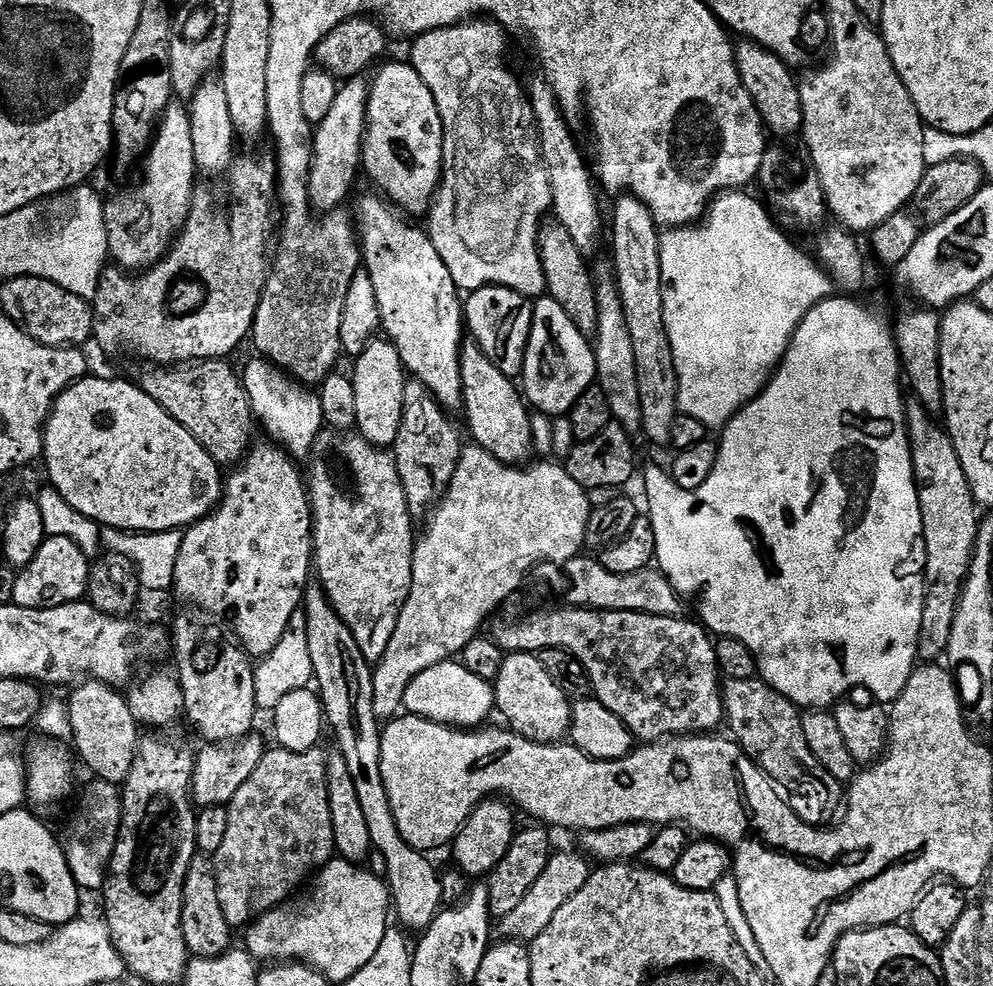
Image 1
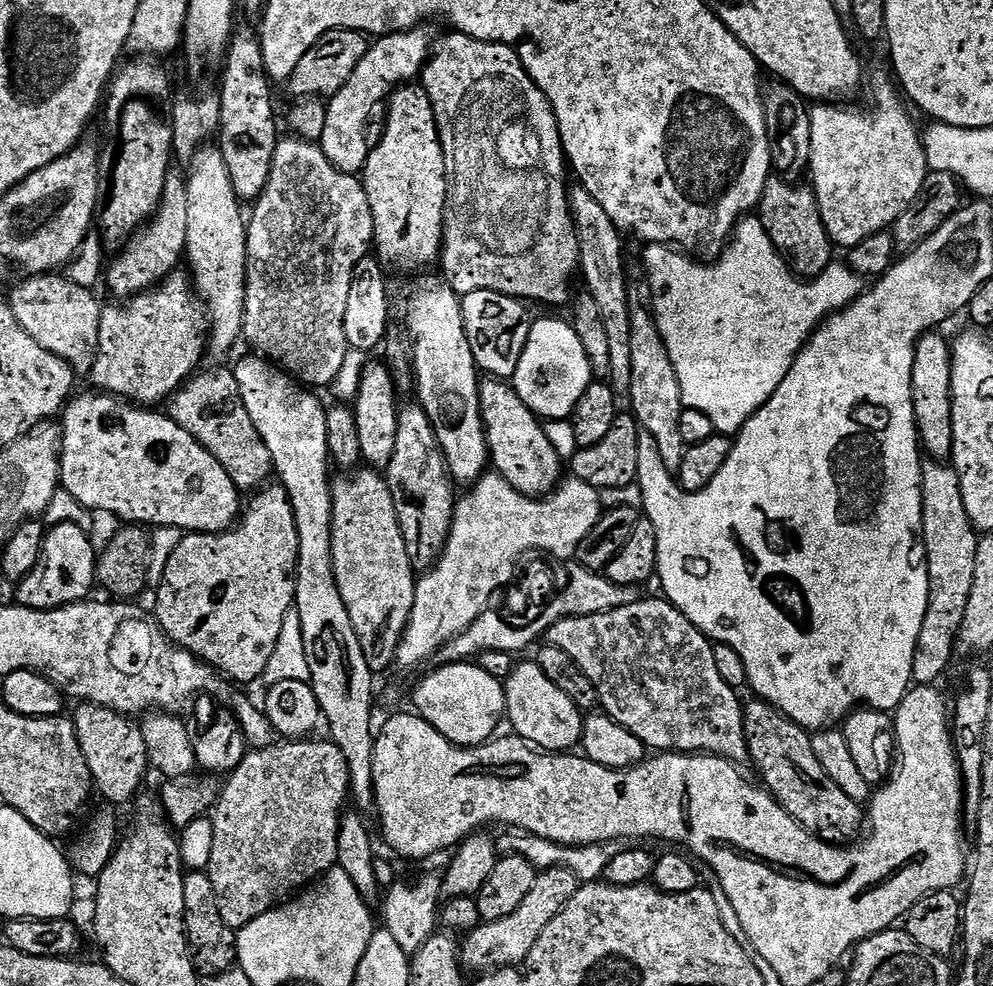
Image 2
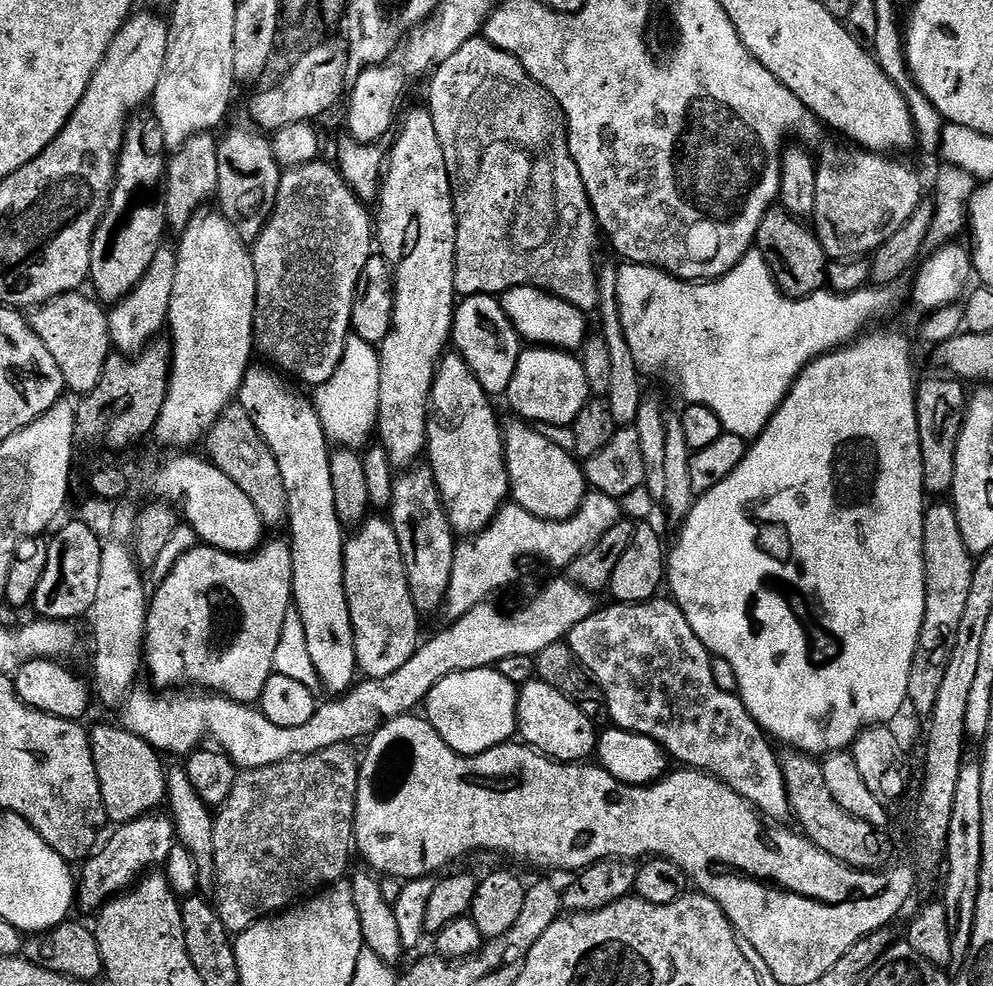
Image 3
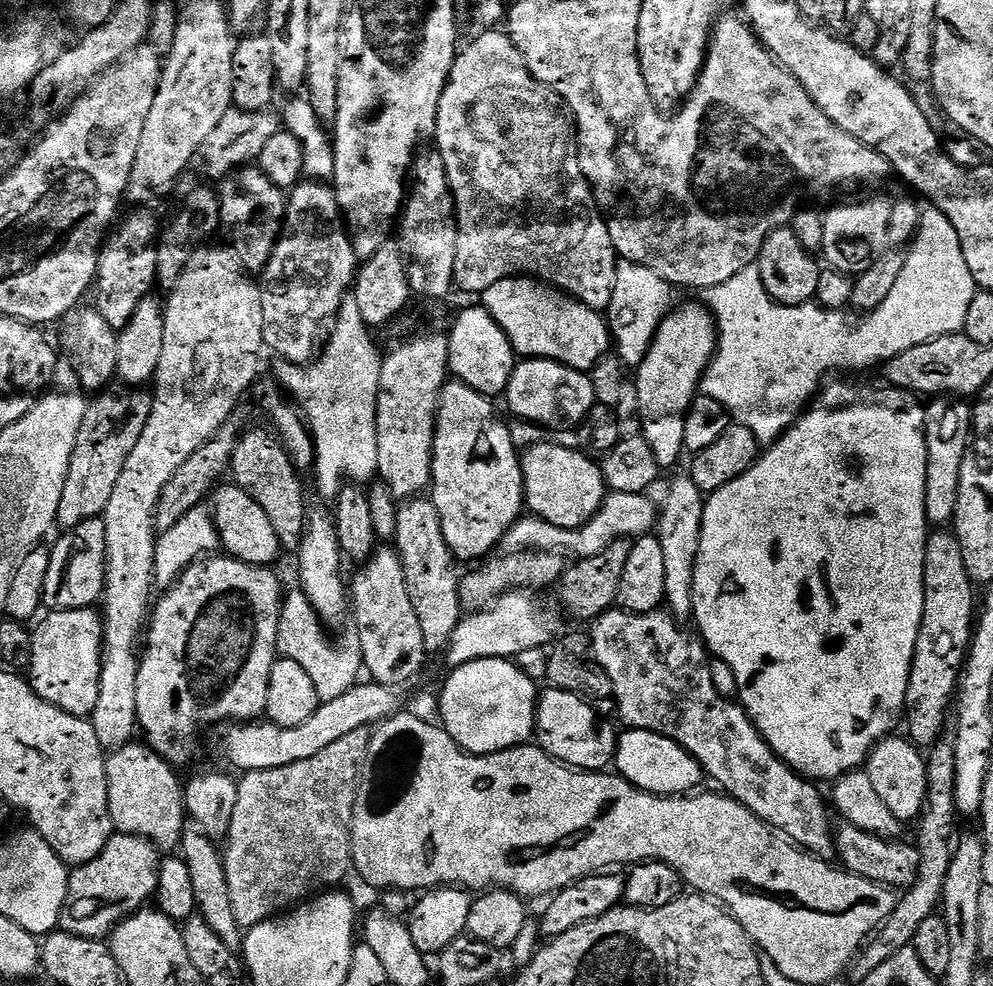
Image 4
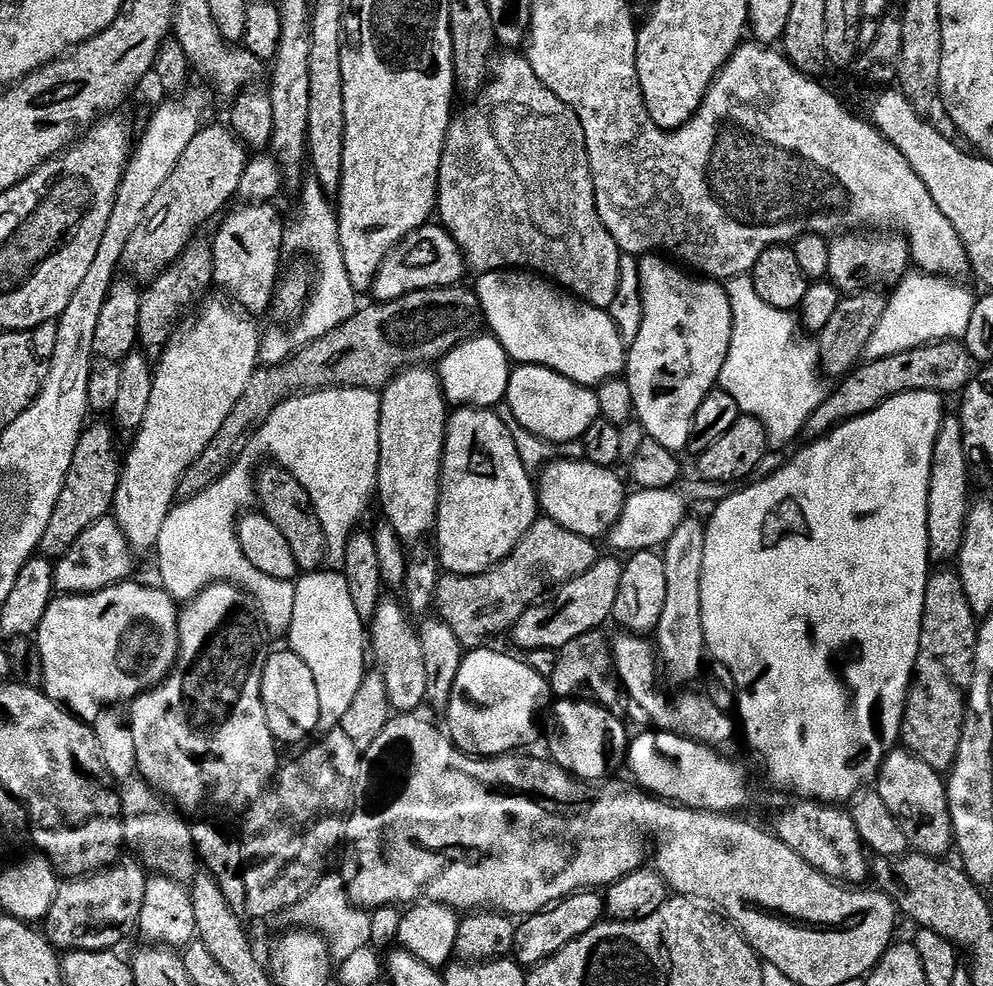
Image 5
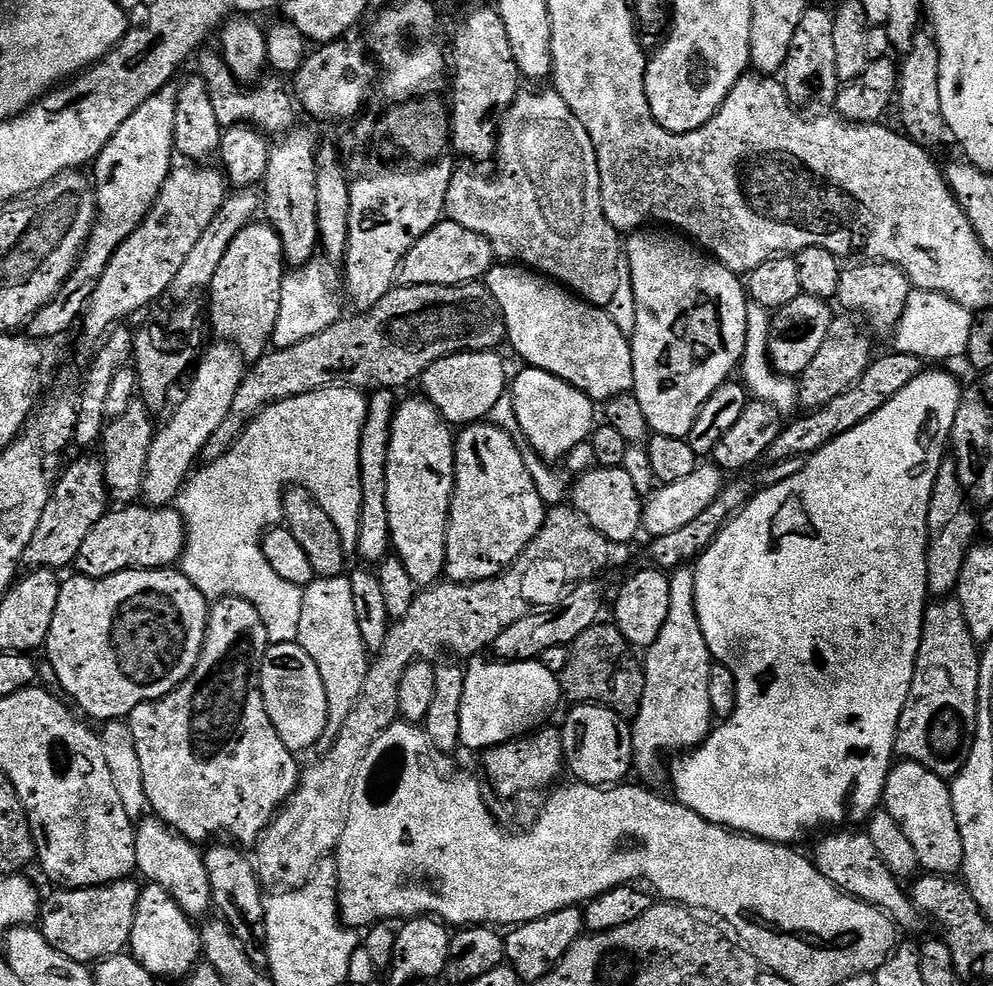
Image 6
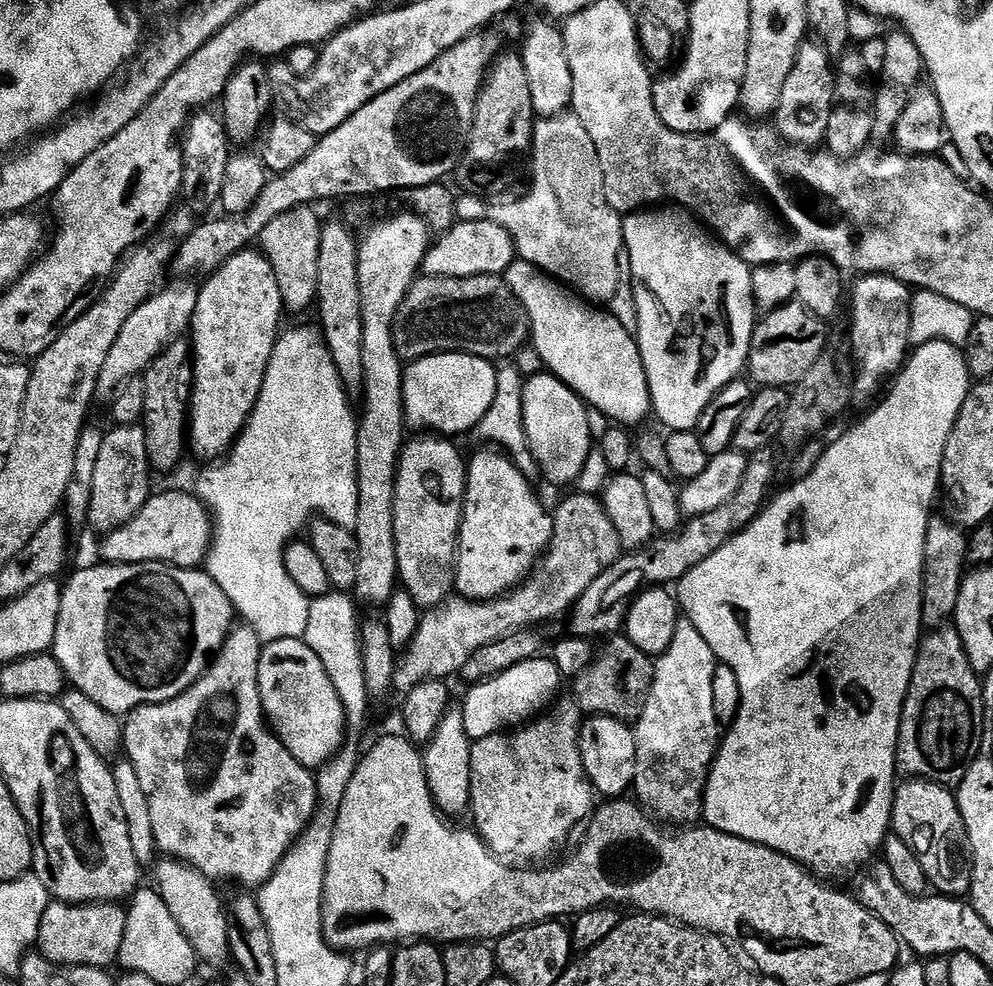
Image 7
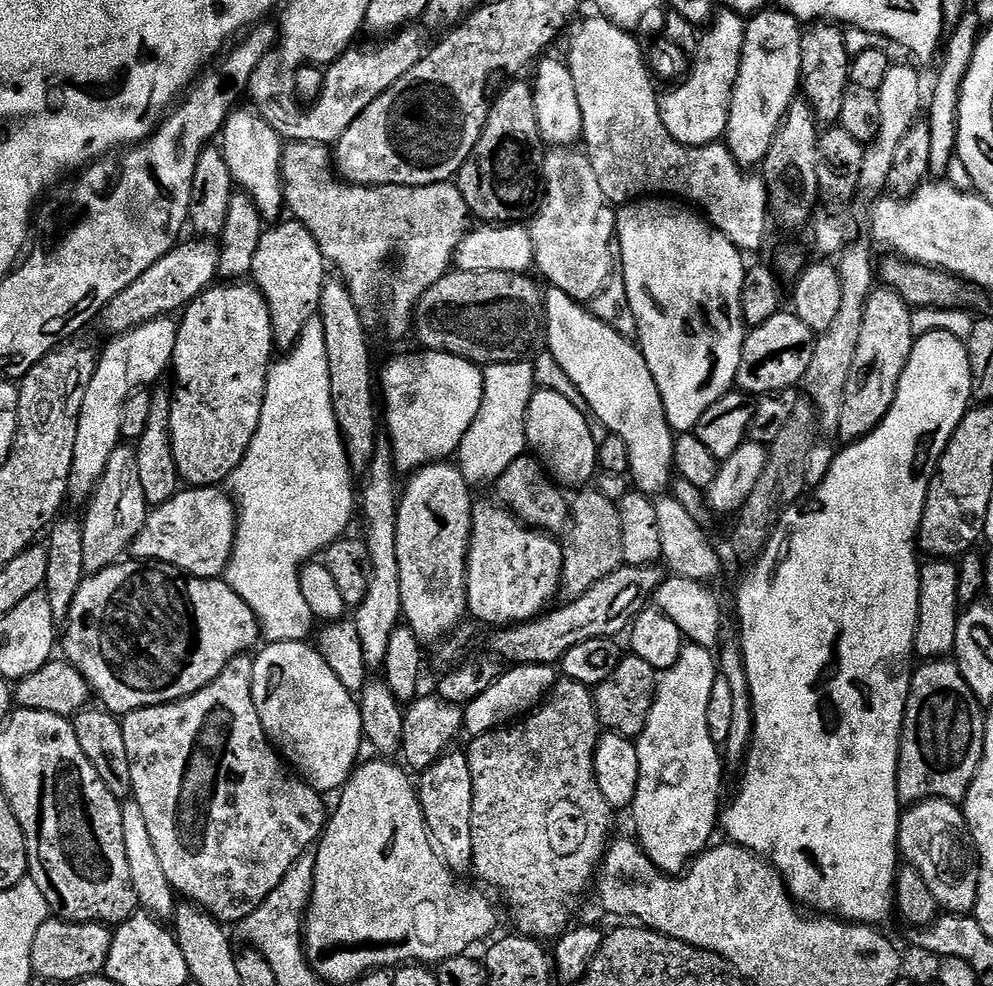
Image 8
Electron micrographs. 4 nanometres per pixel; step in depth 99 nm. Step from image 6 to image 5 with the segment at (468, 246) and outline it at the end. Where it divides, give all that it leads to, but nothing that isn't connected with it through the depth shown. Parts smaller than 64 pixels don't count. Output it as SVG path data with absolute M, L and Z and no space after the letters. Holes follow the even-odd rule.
M439 222L423 224L416 232L411 232L396 248L388 252L378 274L372 279L371 295L377 301L397 300L411 292L427 288L451 288L459 285L466 273L464 251Z

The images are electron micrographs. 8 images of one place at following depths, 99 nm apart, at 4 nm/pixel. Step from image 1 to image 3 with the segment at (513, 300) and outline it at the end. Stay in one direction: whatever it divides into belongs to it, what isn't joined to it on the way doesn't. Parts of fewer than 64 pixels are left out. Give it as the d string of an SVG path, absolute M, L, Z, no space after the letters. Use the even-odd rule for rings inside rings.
M492 294L463 297L456 305L450 340L489 397L503 397L514 378L522 351L522 338L516 333L503 303Z

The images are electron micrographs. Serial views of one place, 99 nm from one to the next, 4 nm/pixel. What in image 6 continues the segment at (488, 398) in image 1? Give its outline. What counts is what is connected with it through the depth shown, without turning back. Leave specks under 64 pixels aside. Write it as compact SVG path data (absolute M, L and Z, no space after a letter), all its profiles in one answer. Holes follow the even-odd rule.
M593 467L593 472L588 472L581 478L570 492L571 503L584 515L590 522L590 526L594 526L594 530L601 532L608 543L613 546L619 544L628 544L636 535L641 535L642 525L644 523L644 505L642 493L638 490L638 486L634 486L633 480L630 479L630 474L626 474L623 468L601 468Z

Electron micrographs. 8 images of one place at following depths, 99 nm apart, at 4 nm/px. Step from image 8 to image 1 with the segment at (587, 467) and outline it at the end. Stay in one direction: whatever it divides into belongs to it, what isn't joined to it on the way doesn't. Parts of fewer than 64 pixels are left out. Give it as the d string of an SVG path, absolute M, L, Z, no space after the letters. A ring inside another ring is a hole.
M545 294L539 297L532 304L532 329L528 335L528 348L524 352L522 392L527 403L537 413L556 418L559 412L560 415L567 414L574 406L574 402L578 402L578 398L582 398L586 389L593 387L596 383L596 354L589 337L584 336L578 330L578 326L574 326L574 322L570 322L566 310L562 310L562 306L558 302L554 302L552 296Z

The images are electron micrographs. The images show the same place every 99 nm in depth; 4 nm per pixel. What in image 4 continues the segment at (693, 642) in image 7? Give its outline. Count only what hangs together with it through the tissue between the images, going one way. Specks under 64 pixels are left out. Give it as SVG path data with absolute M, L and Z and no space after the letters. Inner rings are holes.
M691 475L671 477L670 494L658 508L658 535L662 542L662 562L666 565L666 590L664 598L666 608L677 621L691 621L692 586L694 584L694 566L700 545L702 518L704 517L705 493L694 486Z

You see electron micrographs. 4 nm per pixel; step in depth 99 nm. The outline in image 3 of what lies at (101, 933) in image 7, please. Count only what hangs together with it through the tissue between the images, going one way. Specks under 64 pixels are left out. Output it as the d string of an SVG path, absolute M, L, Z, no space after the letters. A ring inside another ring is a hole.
M154 811L147 816L127 820L125 824L115 829L116 833L108 841L107 839L103 841L104 849L102 844L99 851L83 861L84 869L78 872L79 907L81 904L86 911L95 913L121 892L127 892L149 870L167 861L170 850L174 850L178 843L176 826L171 815L160 815L159 811Z

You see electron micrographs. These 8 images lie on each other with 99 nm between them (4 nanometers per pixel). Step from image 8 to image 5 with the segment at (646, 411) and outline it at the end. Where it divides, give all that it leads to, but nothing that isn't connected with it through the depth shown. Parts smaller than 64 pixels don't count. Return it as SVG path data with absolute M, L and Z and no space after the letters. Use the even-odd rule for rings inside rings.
M502 268L494 272L482 272L475 277L474 291L480 300L483 319L488 320L491 335L496 337L509 357L517 365L541 364L553 368L558 374L570 378L576 384L599 386L606 380L619 377L626 368L626 345L614 326L611 311L596 308L587 300L572 295L559 284L531 271Z

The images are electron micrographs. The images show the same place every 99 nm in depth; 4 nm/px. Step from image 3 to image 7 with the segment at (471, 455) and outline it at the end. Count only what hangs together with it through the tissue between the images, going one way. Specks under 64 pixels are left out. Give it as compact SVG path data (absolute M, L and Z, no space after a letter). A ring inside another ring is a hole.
M484 450L488 452L480 452L476 457L467 461L468 481L466 482L466 490L464 491L464 517L460 523L460 539L456 546L456 582L454 592L457 597L465 600L474 600L477 602L491 602L500 599L509 590L515 589L524 583L529 576L532 575L533 568L536 567L538 561L548 550L548 543L552 540L552 518L553 513L544 509L542 501L536 497L536 492L532 489L533 481L529 477L524 476L514 461L505 456L499 450Z

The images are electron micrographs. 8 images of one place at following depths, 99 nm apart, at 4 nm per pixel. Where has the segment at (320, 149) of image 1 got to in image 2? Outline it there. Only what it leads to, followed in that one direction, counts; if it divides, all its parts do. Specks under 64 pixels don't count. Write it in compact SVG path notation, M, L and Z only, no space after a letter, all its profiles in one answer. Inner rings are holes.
M421 26L412 28L409 32L379 37L369 47L362 62L358 62L354 74L350 74L350 79L346 81L346 86L342 86L342 90L338 90L338 94L327 101L326 127L322 129L322 138L318 143L326 158L330 158L330 162L338 170L353 174L363 173L370 151L368 123L379 110L380 103L382 108L397 88L415 81L412 79L415 76L417 79L423 73L424 65L428 63L434 48L434 43L428 37L428 30Z

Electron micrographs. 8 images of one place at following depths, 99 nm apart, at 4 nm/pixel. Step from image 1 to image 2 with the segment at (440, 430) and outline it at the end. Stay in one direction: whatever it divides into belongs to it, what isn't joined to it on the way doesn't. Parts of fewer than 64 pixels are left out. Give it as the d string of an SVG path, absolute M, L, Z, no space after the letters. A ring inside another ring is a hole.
M419 403L404 404L398 418L398 442L394 445L394 458L390 458L390 466L386 470L386 479L390 486L390 494L394 498L394 510L398 510L398 526L402 526L402 538L406 542L406 554L410 554L412 571L423 574L440 561L448 535L452 529L452 514L456 511L457 497L452 496L454 481L448 475L448 463L440 449L438 438L434 434L434 426L430 426L430 418L426 418L426 410Z

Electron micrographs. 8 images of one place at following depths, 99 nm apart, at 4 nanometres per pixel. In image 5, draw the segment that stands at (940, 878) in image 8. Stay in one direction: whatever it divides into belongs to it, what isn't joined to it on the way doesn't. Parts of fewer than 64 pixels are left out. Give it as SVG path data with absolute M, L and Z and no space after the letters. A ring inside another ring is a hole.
M889 751L881 762L880 771L874 777L876 793L882 802L886 802L890 814L900 821L902 834L906 834L909 845L915 851L937 858L947 857L947 852L953 851L954 841L945 777L926 766L926 762L922 762L922 758L912 752L899 751Z

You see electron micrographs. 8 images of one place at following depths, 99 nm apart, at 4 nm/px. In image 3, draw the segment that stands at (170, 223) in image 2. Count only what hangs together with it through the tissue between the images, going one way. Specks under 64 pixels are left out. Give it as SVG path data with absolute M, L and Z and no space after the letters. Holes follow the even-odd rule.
M161 246L150 268L128 294L111 305L108 312L108 329L113 345L125 354L141 352L147 344L157 339L168 323L170 298L174 298L174 277L178 271L178 258L168 246Z

